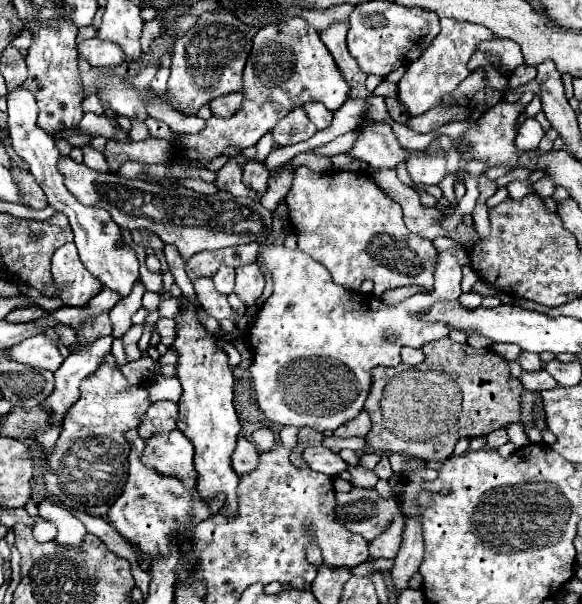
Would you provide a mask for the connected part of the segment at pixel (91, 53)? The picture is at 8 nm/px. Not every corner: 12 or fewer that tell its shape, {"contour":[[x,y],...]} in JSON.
{"contour":[[80,42],[78,54],[90,66],[110,68],[124,62],[118,44]]}

